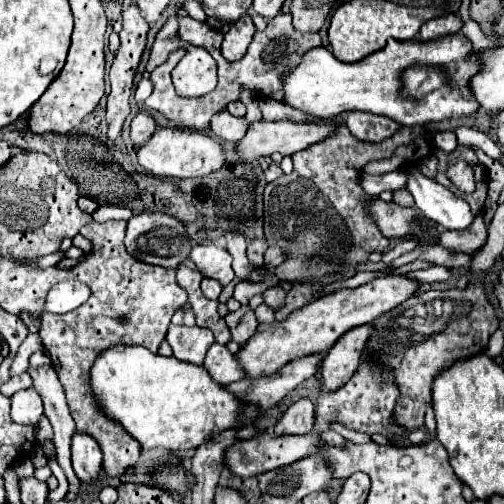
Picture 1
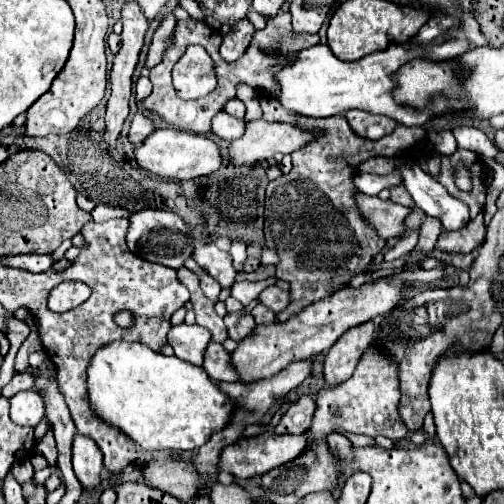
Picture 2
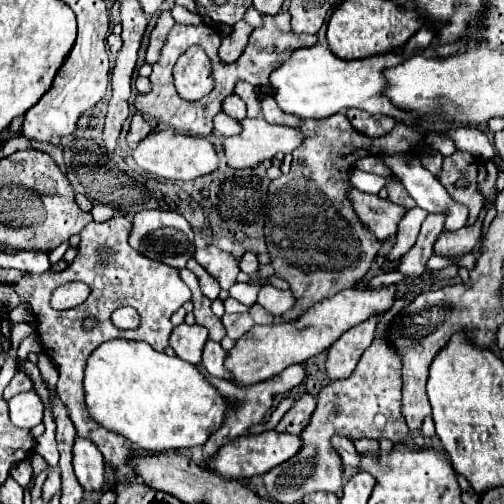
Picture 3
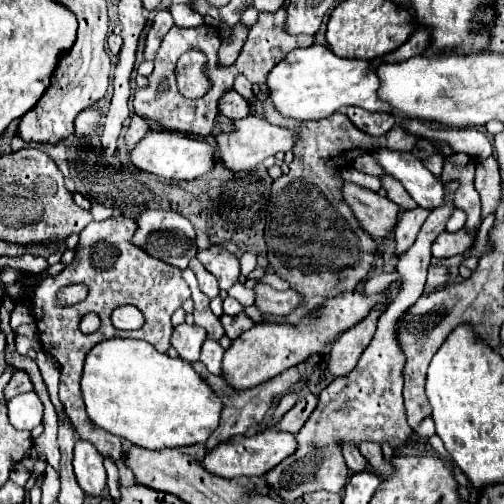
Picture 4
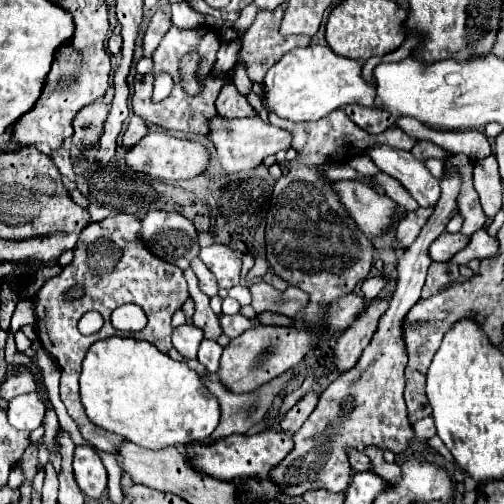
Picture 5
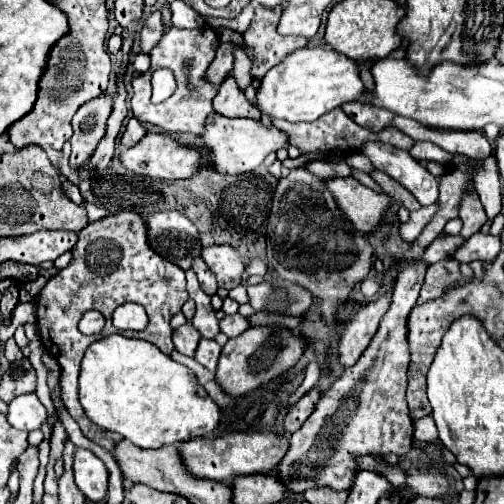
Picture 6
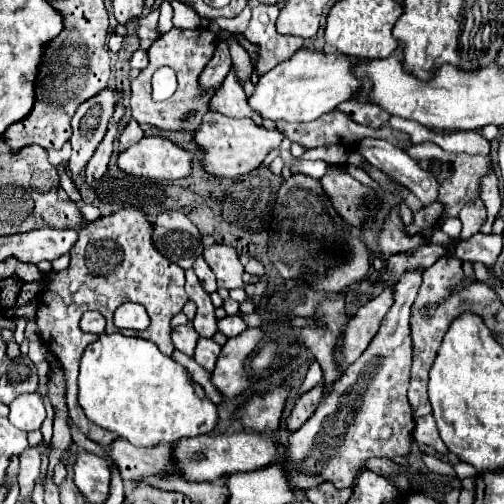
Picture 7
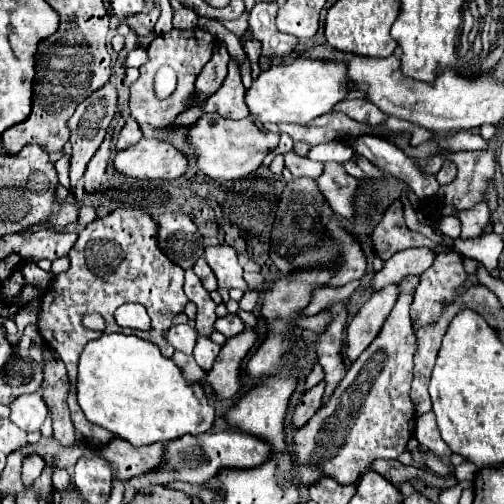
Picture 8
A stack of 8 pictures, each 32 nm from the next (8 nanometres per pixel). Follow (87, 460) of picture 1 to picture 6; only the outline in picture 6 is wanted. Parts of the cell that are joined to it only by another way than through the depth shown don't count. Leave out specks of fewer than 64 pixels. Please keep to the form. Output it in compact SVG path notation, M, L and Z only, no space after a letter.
M86 448L74 452L74 476L78 488L92 502L102 502L108 490L108 470L104 462Z

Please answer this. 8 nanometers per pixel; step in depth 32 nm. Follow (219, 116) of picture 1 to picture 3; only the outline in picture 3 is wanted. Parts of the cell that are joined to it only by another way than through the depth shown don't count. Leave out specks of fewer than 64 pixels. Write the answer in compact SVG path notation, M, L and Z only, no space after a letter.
M218 112L216 118L214 118L214 132L218 132L224 138L240 134L240 122L230 118L230 116L226 116L224 112Z

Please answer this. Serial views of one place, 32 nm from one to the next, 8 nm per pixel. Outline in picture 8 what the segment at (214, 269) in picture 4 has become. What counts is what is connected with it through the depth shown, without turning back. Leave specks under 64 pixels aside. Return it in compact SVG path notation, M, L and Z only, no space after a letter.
M218 244L218 246L208 246L204 250L206 262L210 264L212 272L218 278L220 288L240 288L246 290L248 284L242 278L242 266L238 264L238 254L232 246Z

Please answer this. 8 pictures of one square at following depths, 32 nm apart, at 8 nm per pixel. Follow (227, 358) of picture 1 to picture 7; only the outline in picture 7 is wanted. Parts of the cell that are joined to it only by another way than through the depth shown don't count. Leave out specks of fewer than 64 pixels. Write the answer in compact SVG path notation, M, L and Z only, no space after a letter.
M200 338L198 340L198 346L196 346L196 352L194 352L194 360L204 366L208 372L214 370L216 366L216 360L218 360L218 354L220 354L220 346L210 340L210 338Z

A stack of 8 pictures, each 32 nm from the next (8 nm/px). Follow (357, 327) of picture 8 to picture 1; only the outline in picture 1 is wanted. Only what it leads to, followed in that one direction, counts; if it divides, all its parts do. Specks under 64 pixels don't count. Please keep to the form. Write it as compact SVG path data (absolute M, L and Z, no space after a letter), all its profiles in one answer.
M358 326L348 330L322 360L322 386L332 392L342 388L358 370L364 344L370 336L370 326Z

